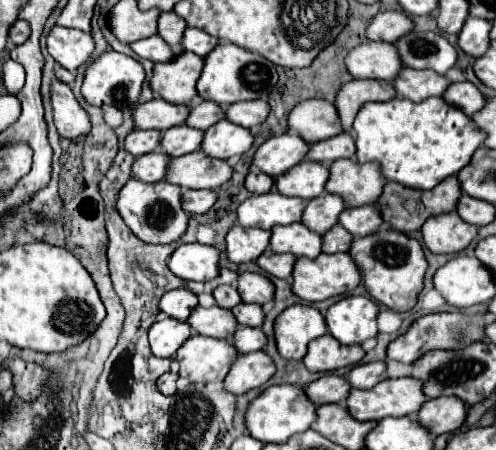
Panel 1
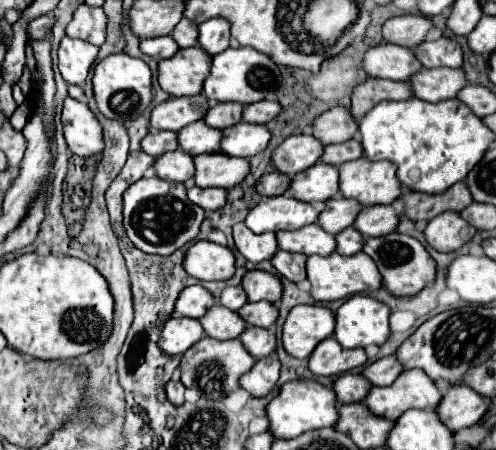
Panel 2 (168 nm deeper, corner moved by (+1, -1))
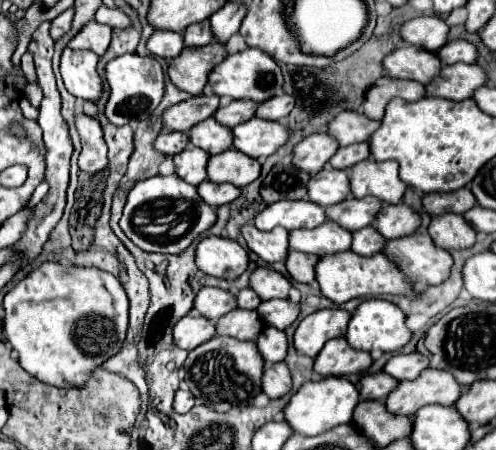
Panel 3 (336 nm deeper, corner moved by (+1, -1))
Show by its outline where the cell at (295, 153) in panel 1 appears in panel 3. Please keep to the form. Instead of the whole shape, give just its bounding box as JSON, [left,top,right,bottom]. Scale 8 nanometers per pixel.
[293,134,339,174]

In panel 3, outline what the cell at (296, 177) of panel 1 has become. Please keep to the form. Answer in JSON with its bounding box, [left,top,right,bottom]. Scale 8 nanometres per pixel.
[309,170,349,206]

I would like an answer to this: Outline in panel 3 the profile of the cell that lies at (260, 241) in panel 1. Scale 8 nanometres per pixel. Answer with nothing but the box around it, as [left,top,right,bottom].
[243,224,289,262]

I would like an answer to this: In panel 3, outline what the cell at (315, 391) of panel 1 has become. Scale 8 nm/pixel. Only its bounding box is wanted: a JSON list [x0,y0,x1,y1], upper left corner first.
[361,372,399,400]

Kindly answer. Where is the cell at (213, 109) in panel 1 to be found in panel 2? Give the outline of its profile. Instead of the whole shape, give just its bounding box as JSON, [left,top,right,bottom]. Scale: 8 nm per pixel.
[203,102,243,130]

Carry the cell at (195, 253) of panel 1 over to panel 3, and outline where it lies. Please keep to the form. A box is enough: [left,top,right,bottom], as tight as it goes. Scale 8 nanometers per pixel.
[195,236,249,280]

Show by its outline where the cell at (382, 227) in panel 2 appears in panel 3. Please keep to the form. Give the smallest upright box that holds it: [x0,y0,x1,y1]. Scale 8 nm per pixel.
[375,202,421,240]

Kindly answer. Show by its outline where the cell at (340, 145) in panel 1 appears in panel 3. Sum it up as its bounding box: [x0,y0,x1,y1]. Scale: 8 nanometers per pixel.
[329,142,371,170]

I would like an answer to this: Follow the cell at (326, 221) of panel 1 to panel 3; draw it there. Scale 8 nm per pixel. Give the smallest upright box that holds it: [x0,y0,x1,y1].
[325,196,383,232]

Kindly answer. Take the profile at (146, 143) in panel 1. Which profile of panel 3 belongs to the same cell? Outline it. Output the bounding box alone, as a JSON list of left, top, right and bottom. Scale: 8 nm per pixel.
[155,130,189,156]

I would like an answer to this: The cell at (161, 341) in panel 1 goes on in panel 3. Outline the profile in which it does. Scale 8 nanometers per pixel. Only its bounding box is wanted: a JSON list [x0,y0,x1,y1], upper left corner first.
[173,316,215,350]

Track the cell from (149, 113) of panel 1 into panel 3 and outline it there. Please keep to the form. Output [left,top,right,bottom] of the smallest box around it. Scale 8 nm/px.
[163,96,219,132]

